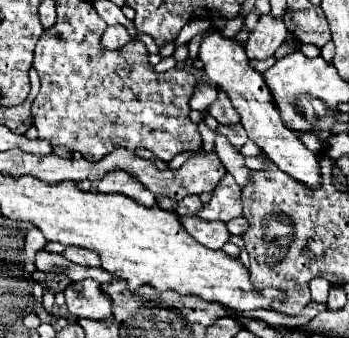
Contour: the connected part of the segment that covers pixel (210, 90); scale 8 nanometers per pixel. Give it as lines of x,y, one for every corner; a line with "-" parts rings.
198,83
196,89
194,89
190,107
192,109
198,109
198,111
206,111
216,99
218,99
218,89
216,87
206,85
206,83

